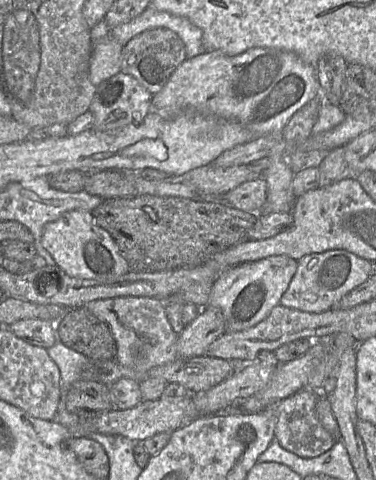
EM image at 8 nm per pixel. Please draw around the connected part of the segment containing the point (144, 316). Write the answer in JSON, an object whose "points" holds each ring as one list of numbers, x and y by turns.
{"points":[[126,296,90,301,83,307,109,326,117,346,114,360,119,364,136,371,146,371,179,358,179,334,174,332,167,320,163,300]]}

